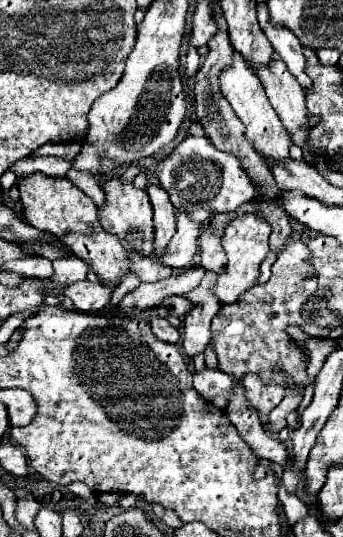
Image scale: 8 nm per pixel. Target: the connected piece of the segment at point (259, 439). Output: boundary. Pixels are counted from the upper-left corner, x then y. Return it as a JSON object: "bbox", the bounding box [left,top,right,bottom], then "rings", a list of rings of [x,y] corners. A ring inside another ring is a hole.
{"bbox":[227,382,289,466],"rings":[[[241,382],[235,386],[235,394],[229,400],[227,406],[227,416],[231,424],[237,428],[239,436],[249,444],[249,448],[255,452],[259,458],[267,458],[271,462],[277,462],[281,466],[289,464],[289,454],[285,450],[285,444],[269,438],[267,430],[261,424],[261,418],[255,414],[255,410],[247,404],[245,400],[245,390]]]}

